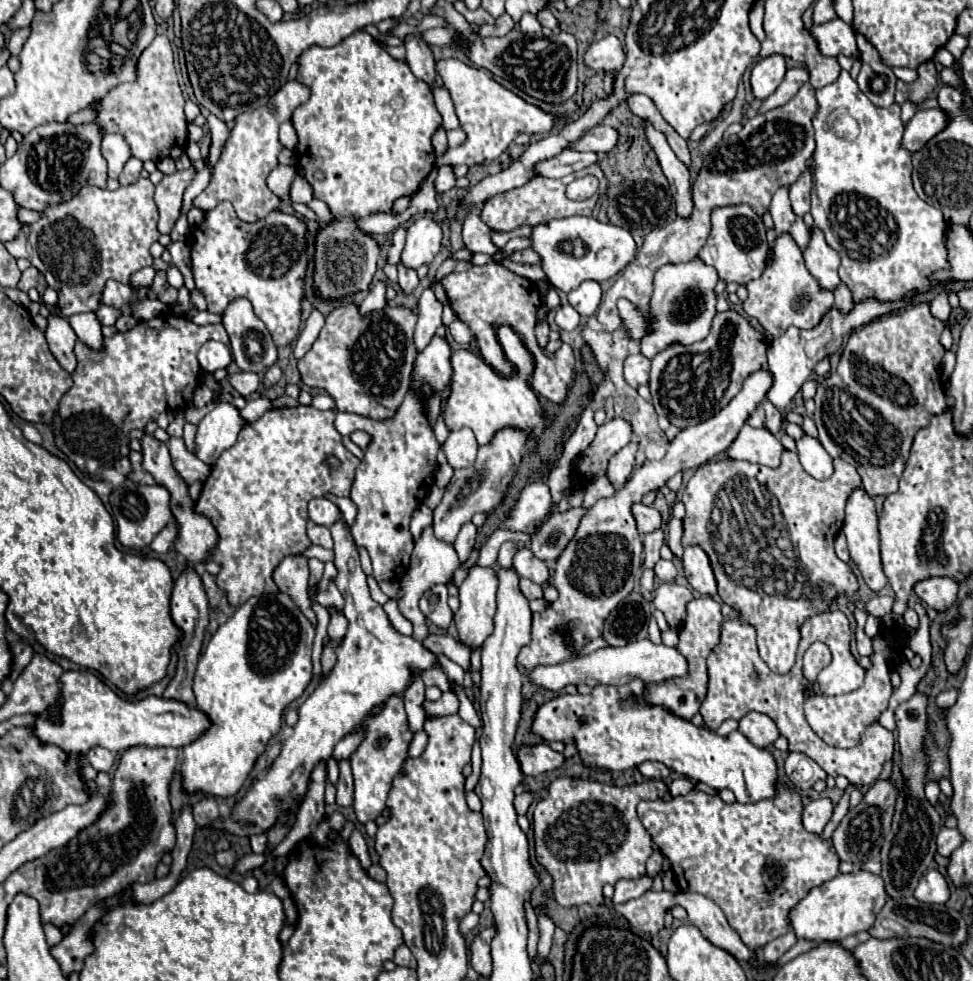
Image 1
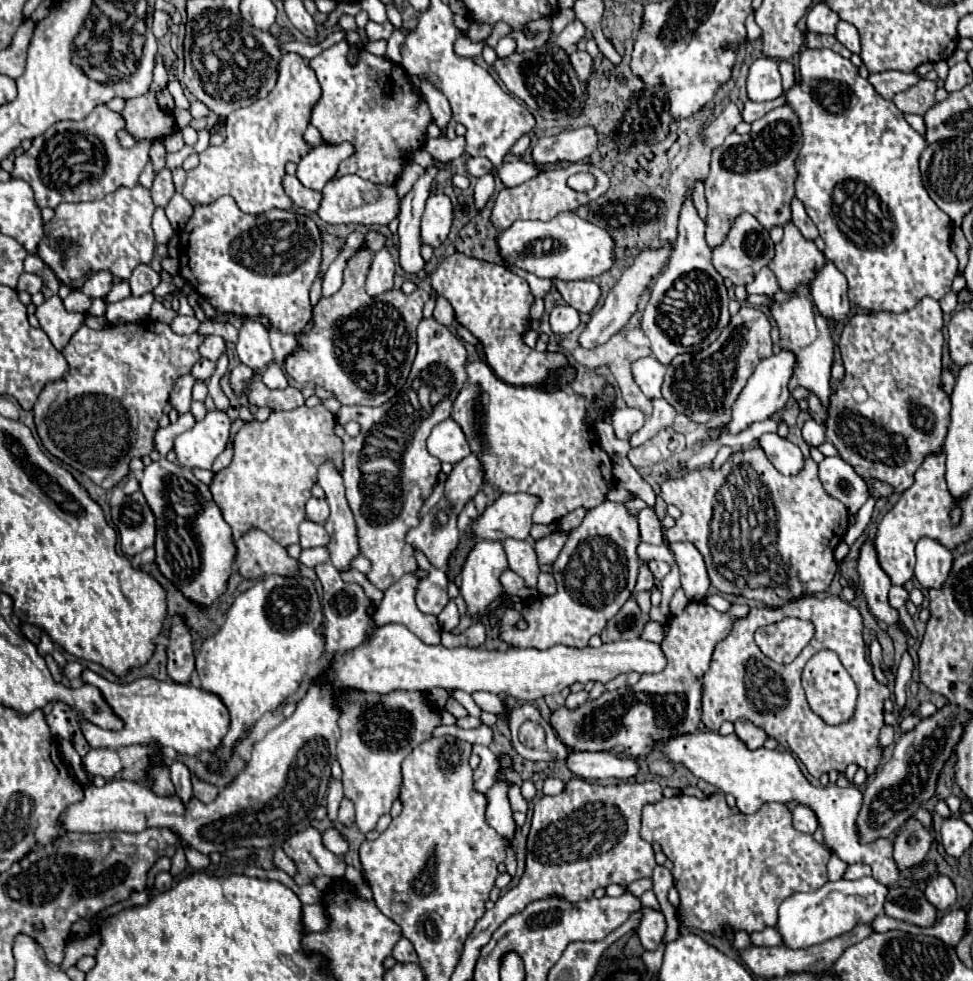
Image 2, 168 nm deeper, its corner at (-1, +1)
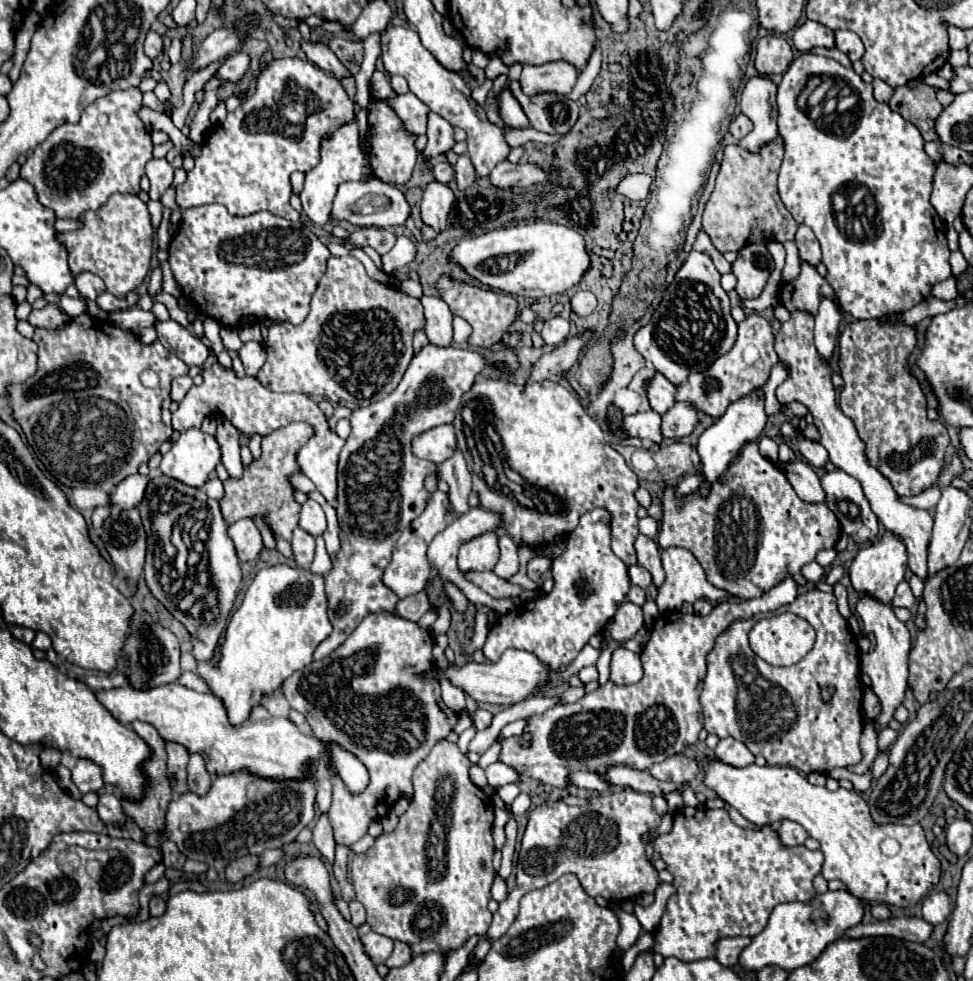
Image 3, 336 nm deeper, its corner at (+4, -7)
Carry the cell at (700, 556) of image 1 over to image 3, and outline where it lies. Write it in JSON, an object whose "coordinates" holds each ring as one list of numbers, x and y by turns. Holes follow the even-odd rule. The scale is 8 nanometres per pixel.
{"coordinates":[[682,547,662,549,662,565,666,571,666,581,658,589,658,609,678,611,682,603,696,603,698,599,726,599,726,591,716,589,704,577,704,571,696,557]]}

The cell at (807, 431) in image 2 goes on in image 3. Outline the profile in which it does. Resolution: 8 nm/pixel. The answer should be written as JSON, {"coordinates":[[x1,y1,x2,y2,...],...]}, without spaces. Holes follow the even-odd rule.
{"coordinates":[[798,435,796,437,796,447,804,455,804,459,814,467,822,467,828,461,828,451,816,441,810,441,810,439,804,439,802,435]]}

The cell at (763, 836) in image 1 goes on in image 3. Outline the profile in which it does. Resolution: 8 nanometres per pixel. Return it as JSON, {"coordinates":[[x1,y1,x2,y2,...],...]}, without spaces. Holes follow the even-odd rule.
{"coordinates":[[682,807,674,813,672,829,654,837,644,833,642,843,648,841,674,875,672,885,676,887,654,933,654,951,682,961,716,957,716,939,724,939,724,935,756,937,778,903,814,899,812,881,824,861,820,851,784,847,770,825,740,829,724,809]]}

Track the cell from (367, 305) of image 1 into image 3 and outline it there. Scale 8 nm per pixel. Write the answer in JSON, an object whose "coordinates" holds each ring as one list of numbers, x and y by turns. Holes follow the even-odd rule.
{"coordinates":[[398,237,396,245,386,255,382,255,382,271,386,275,392,275,398,267,406,265,406,261,412,261,414,255,416,255,414,243,408,237]]}

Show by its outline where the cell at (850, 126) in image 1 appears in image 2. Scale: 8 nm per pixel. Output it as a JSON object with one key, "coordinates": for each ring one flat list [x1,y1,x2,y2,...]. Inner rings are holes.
{"coordinates":[[805,49,799,57,799,81,785,91,787,97,787,105,793,109,793,113,799,119,801,131,803,131,803,145,799,151,799,157,795,159,795,169,797,169,797,179,795,179,795,197,805,205,807,215,811,217,811,221,817,225,821,239,825,241,827,249,823,251,825,257,847,277,849,283,849,301,861,309,867,311,893,311,893,313,901,313,901,311,909,311,913,309,923,297,933,297,933,299,941,299,945,293,951,291,951,283,955,279,955,271,957,271,957,257,949,247,949,239,951,239,951,219,935,205,935,201,929,197,927,189,923,187,923,179,921,179,921,171,919,171,919,157,925,149,925,139,905,121,905,115,895,107,893,101,883,99,873,85,863,79,859,75,859,69,845,57,841,57,839,53,831,51,831,49],[819,81,829,81,833,83,833,91,827,95,819,95,815,97,815,89,819,85],[835,191,843,191,841,199,835,199]]}

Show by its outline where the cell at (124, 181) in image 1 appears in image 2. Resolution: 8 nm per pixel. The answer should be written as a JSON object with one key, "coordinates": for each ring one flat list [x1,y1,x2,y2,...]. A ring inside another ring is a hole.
{"coordinates":[[97,105,89,113,89,117,85,117,83,121,59,121,53,127,49,127,43,135,35,137,31,149,15,159,15,169,13,169,11,175,25,179,31,185,31,189,35,191,37,205,41,209,43,207,55,209,59,203,79,203,79,201,103,199,105,195,113,193,119,187,131,189,131,187,137,185,139,175,149,161,151,141,147,141,147,139,135,141,133,147,125,149,125,147,119,145,119,139,117,139,117,133,121,129,125,129,125,119,121,117,121,113,111,111,107,105]]}

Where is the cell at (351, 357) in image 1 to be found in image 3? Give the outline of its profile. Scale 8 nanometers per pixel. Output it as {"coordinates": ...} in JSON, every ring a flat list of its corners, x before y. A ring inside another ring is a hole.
{"coordinates":[[352,255,330,257,304,323,270,327,268,361,258,371,258,379,276,393,318,395,348,409,368,407,398,387,414,355,412,333,422,327,420,299,376,283]]}

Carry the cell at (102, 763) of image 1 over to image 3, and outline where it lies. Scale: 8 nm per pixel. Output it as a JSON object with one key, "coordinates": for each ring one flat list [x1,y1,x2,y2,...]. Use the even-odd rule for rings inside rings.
{"coordinates":[[80,759,80,761,76,763,76,767,72,769,72,781,74,781,76,787,80,789,80,793,98,791,98,789,104,787,102,771,100,771,100,767,96,767,96,763,92,763,90,759]]}

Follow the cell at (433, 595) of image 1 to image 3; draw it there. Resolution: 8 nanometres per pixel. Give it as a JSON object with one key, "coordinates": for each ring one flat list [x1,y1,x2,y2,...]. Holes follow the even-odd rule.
{"coordinates":[[420,591,416,595,410,595,410,597,404,597,398,601,394,613,404,617,404,619,410,619,410,621,418,621,426,611,430,609,430,601,428,601,428,595,426,591]]}

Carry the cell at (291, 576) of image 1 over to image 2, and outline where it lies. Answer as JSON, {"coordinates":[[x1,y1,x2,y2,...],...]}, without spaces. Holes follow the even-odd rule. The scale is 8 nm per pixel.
{"coordinates":[[249,529,237,541,235,567,245,579,267,575,293,575,297,571,297,561,287,555,287,551,273,541,261,529]]}

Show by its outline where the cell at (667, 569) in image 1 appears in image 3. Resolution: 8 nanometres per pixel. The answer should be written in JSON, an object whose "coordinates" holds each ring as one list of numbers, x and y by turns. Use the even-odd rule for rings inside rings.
{"coordinates":[[640,565,630,567,628,569,628,575,630,575,632,585,638,585,642,589,646,589,652,583,652,575,648,575,648,571,644,571,644,567,640,567]]}

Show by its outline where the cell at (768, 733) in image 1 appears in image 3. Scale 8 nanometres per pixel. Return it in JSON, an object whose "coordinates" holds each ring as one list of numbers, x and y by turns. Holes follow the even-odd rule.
{"coordinates":[[732,737,720,739,718,747,714,749,714,755,720,761,724,761,728,765,734,765,734,767,746,767,746,765,754,763,752,751,748,751,748,747,744,743,740,743,738,739,732,739]]}

